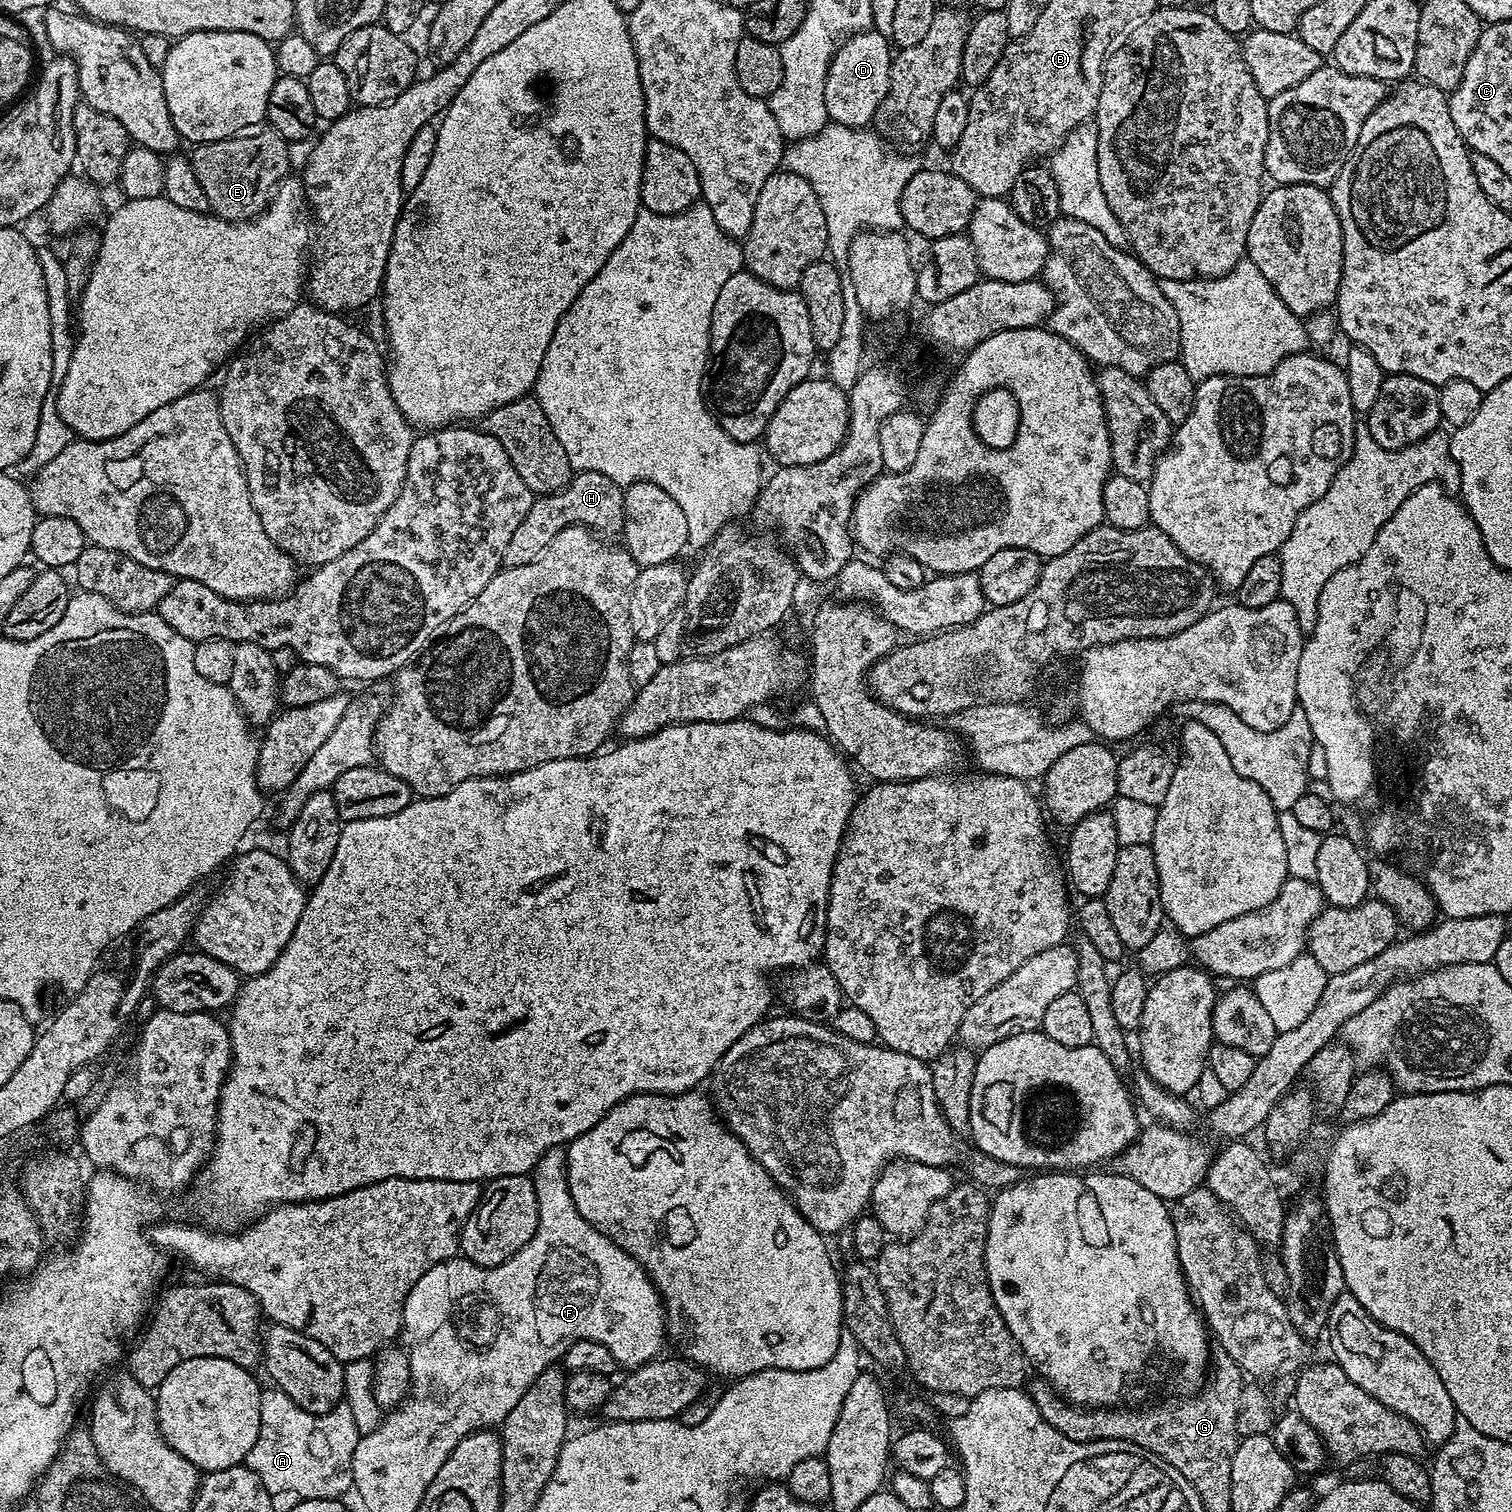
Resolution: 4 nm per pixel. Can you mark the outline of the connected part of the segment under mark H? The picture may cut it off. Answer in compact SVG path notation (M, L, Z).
M576 472L562 490L551 492L549 496L536 496L526 518L522 518L514 538L510 538L506 546L504 567L526 566L526 562L534 562L548 549L550 542L554 542L556 535L571 524L591 526L608 538L619 537L624 531L624 491L621 485L610 482L606 474Z

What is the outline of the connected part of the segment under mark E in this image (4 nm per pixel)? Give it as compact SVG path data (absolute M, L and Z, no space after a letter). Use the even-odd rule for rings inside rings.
M257 126L239 136L195 145L191 149L190 159L194 174L197 175L198 182L202 184L206 197L209 198L211 211L224 220L255 220L272 200L276 185L281 184L284 177L289 175L288 145L289 141L270 126Z

